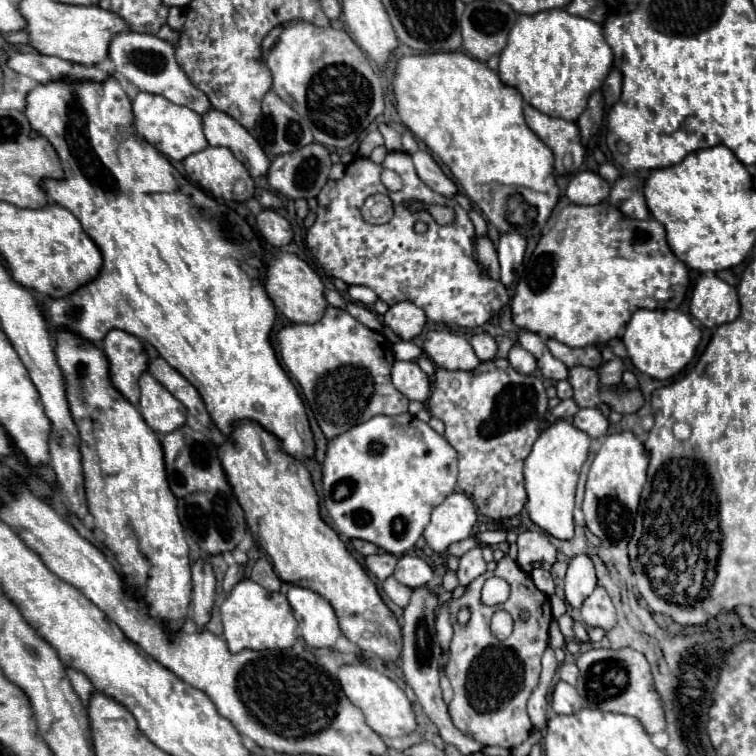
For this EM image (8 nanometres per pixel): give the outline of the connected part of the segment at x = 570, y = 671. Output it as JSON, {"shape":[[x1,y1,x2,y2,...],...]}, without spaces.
{"shape":[[565,661,565,663,561,665,559,673,561,673,561,679,563,679,565,683,569,683,569,685,575,685,575,683,577,683,579,669,577,669,577,665,575,665,573,661]]}

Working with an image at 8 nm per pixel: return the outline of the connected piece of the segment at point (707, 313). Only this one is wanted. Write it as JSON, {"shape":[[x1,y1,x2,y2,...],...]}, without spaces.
{"shape":[[702,274,691,295,691,315,705,327,719,327,739,317,737,289,716,275]]}

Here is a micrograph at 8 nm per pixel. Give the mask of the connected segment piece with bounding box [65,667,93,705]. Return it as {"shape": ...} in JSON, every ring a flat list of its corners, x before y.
{"shape":[[67,667,65,671,67,671,67,677,69,677,69,681,71,681,73,689,75,689,75,691,77,691,77,695,81,697,83,705,87,705,87,699,89,699,89,695,93,693,91,681,89,681,89,679,87,679,83,673,79,673,79,671,71,669,71,667]]}

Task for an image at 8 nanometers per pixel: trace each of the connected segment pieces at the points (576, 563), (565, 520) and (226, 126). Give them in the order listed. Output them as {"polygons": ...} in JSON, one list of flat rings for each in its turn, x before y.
{"polygons":[[[587,555,573,557,565,577,567,603,571,603,573,607,581,607,581,603,591,595,595,587,597,587,597,577,593,561]],[[559,419,545,429,533,445,525,461,525,487,527,487,527,513,533,523,557,539,573,537,573,507,579,471,587,461,591,437,579,431,571,421]],[[211,109,207,115,203,115,203,125,209,145,231,149,233,155,249,169,249,173,255,179,267,175,271,167,271,159,259,147,257,139,251,137,251,133,245,127,235,123,235,119,223,115,221,111]]]}

